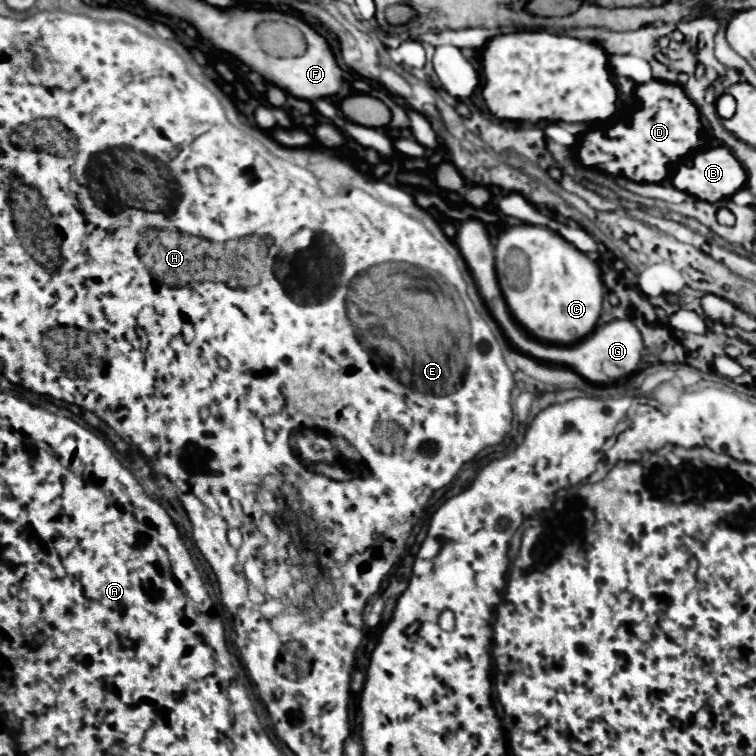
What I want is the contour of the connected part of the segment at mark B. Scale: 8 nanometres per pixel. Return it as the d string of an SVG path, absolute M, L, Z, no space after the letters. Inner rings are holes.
M718 146L718 148L710 148L710 150L694 154L690 164L682 164L676 170L676 174L670 178L670 182L678 190L684 190L706 202L720 202L720 200L734 196L738 190L742 190L746 186L746 180L748 180L748 174L746 174L744 166L736 160L732 150L726 146Z

